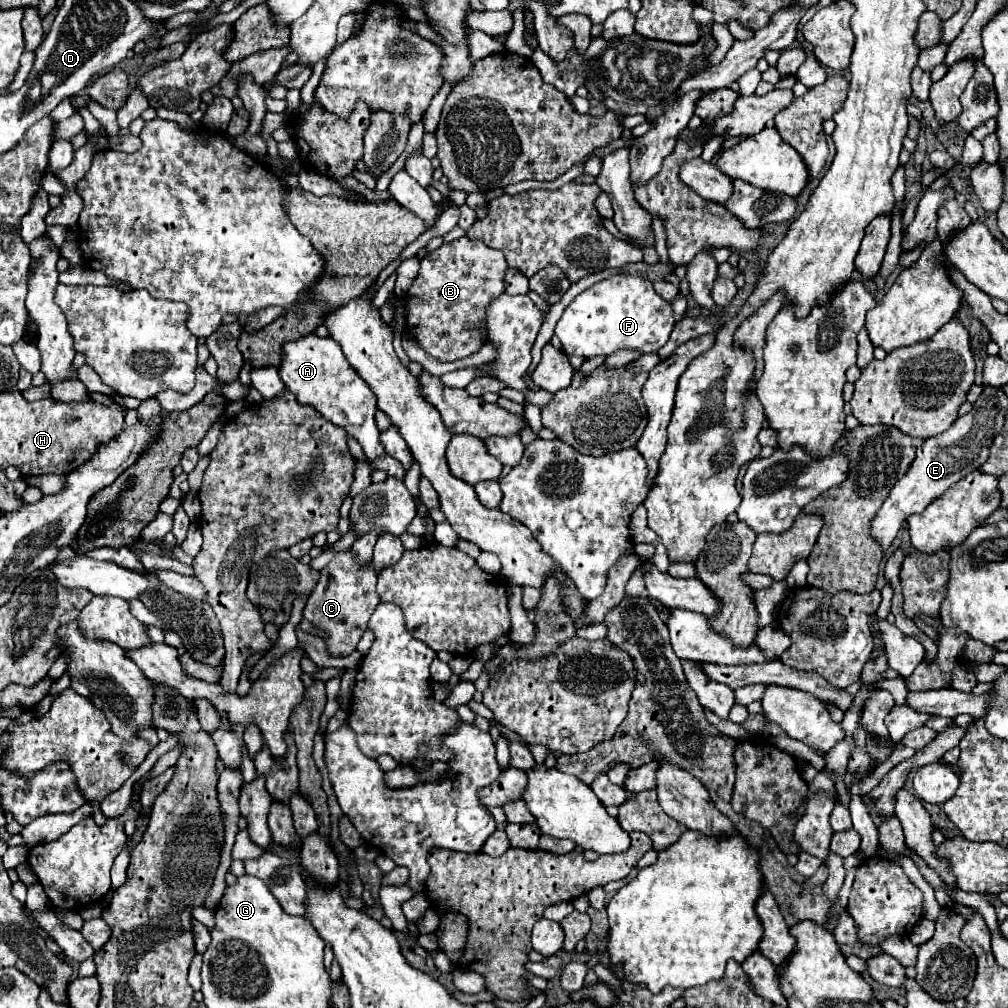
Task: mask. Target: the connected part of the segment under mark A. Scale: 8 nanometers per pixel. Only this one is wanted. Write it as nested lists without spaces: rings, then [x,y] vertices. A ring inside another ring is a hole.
[[[313,333],[297,341],[289,341],[283,345],[279,375],[285,387],[295,393],[301,405],[315,407],[327,421],[343,427],[353,439],[357,439],[369,461],[377,461],[385,455],[385,449],[379,443],[379,429],[375,425],[377,397],[349,365],[339,343],[335,343],[331,337],[317,337]]]

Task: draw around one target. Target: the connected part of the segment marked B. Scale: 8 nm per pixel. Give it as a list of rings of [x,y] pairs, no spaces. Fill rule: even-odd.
[[[467,235],[429,251],[421,259],[419,275],[405,295],[405,325],[419,347],[443,363],[477,353],[487,339],[483,317],[491,301],[505,293],[505,273],[507,261],[503,253]]]

